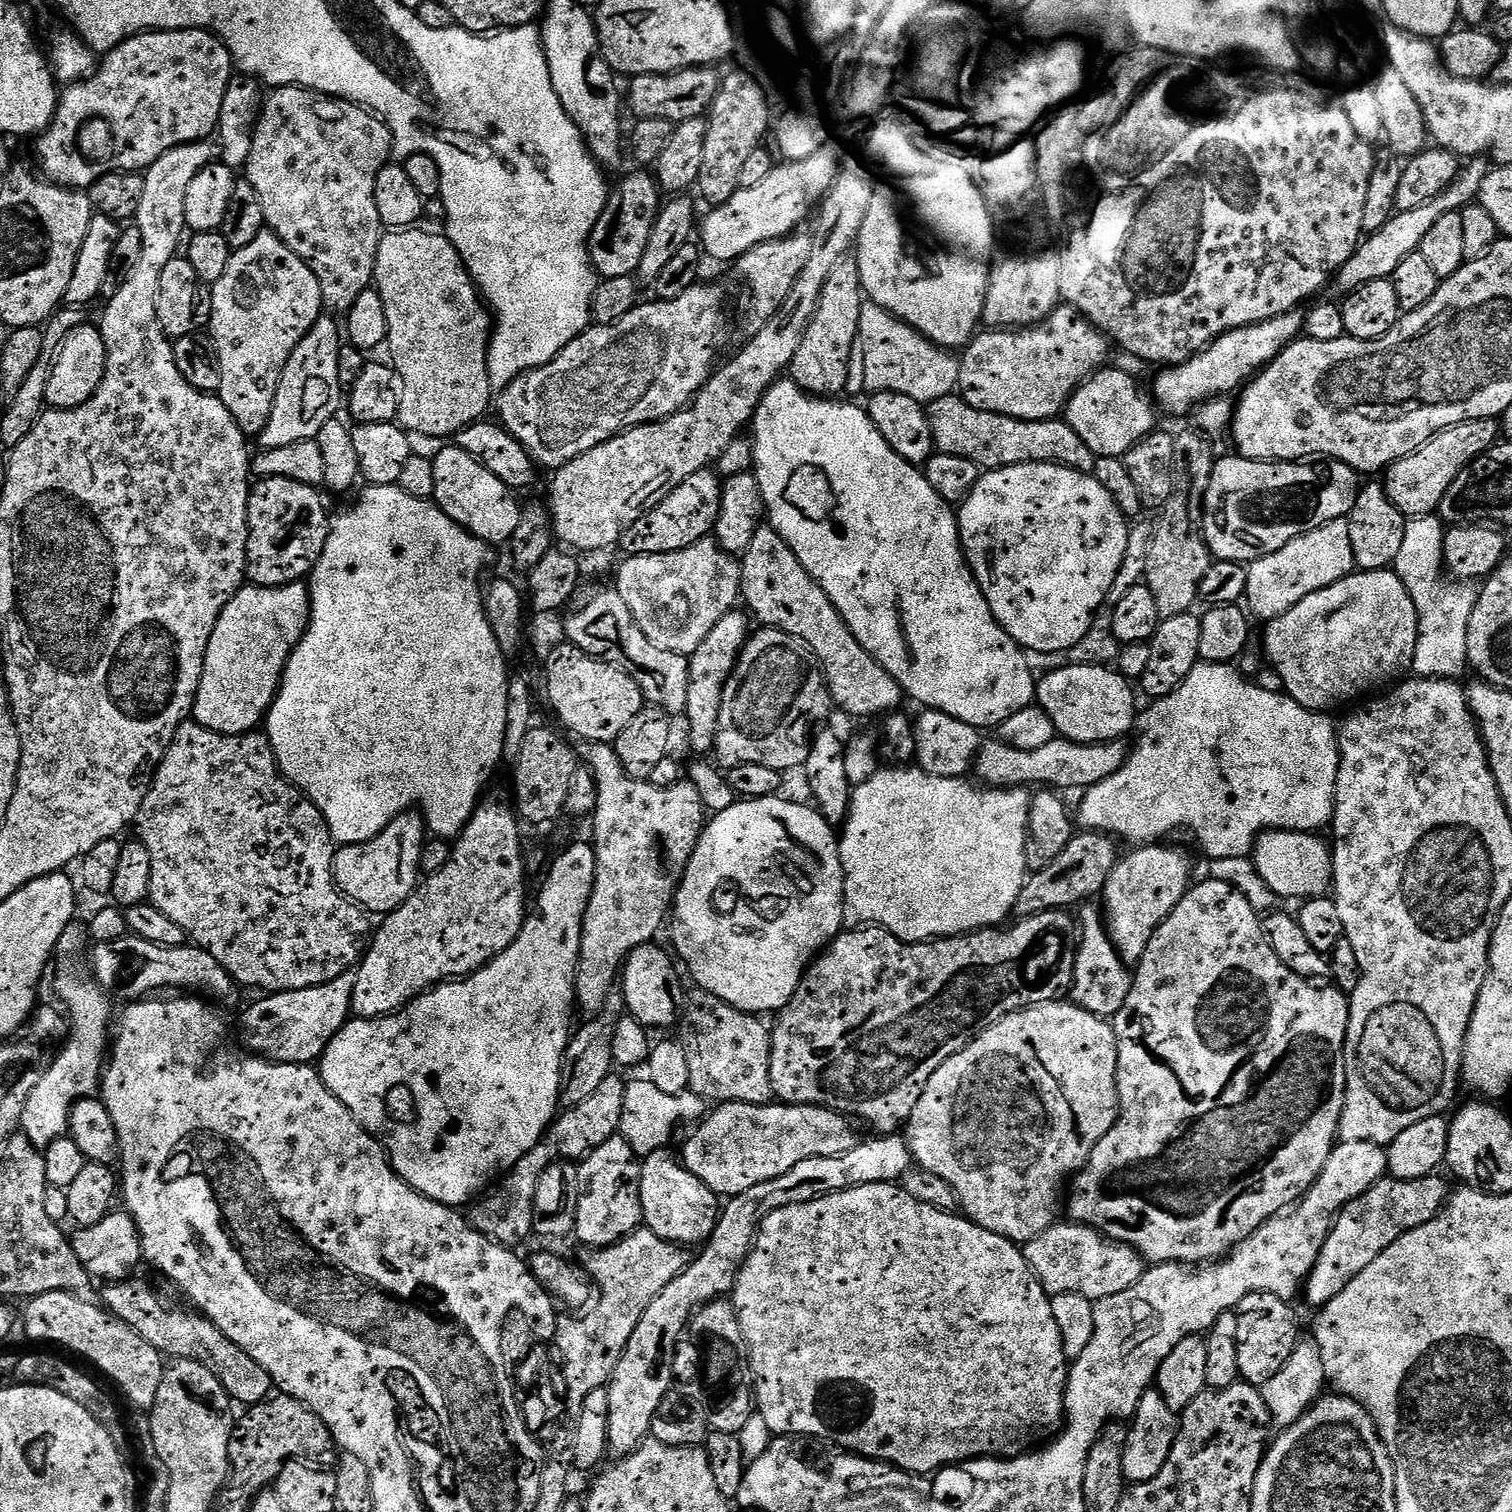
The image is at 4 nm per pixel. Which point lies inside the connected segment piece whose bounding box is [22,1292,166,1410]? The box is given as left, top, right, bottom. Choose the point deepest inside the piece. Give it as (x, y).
(83, 1326)

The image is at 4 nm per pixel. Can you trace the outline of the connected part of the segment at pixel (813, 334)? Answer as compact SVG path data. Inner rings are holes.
M845 262L838 265L826 278L826 286L822 286L822 294L818 298L818 306L806 326L806 334L802 334L802 342L798 346L798 354L794 354L790 369L792 383L809 396L817 398L836 398L839 392L842 393L848 386L848 363L853 348L858 344L858 318L860 308L866 303L863 288L860 286L860 275L858 266L854 262Z

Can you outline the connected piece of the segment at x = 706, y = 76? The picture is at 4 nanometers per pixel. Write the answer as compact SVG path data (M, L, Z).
M711 67L683 68L681 72L665 72L663 76L634 76L627 81L626 108L633 112L637 121L660 119L681 124L684 120L699 120L707 113L716 93L718 76Z

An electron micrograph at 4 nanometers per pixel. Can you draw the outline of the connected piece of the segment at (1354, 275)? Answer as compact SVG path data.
M1469 159L1461 167L1454 183L1445 192L1438 194L1438 198L1426 202L1426 206L1418 206L1418 210L1396 212L1392 219L1386 222L1386 226L1382 226L1382 230L1371 233L1340 268L1338 281L1340 280L1341 286L1344 287L1343 291L1349 293L1355 288L1362 287L1366 282L1391 278L1394 270L1398 270L1402 258L1419 249L1422 238L1426 238L1426 233L1433 228L1434 222L1438 222L1438 218L1442 218L1442 214L1460 212L1479 197L1482 182L1486 182L1489 171L1490 164L1487 159Z

